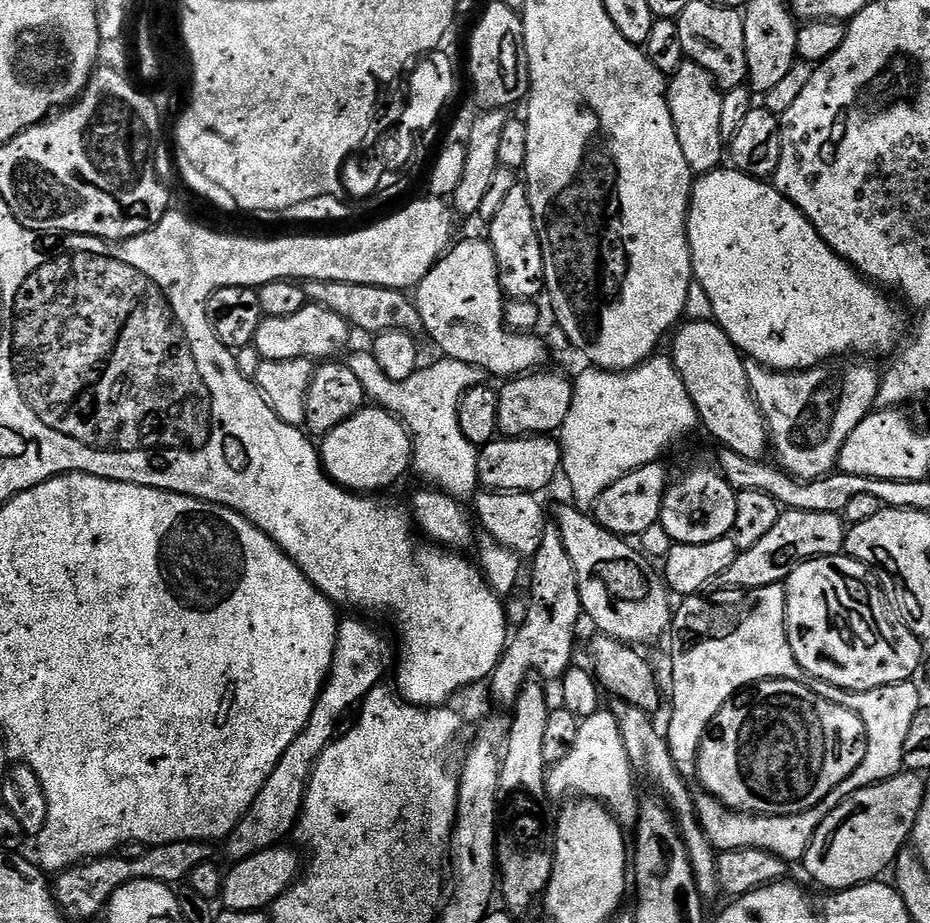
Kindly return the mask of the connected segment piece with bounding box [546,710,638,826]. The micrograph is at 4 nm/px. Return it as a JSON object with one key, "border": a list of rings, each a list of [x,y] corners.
{"border":[[[601,710],[580,720],[574,750],[570,750],[570,754],[566,754],[566,758],[562,758],[557,764],[551,765],[546,773],[546,792],[549,797],[564,796],[569,792],[569,797],[572,798],[598,800],[621,825],[632,826],[635,825],[638,815],[638,799],[636,800],[635,794],[632,793],[632,780],[634,781],[634,773],[626,754],[626,746],[622,742],[620,721],[611,710]]]}

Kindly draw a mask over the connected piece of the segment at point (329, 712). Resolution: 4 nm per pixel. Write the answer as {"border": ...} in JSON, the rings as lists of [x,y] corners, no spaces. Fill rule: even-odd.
{"border":[[[341,619],[339,623],[336,625],[336,645],[334,646],[334,654],[332,655],[332,667],[328,669],[327,677],[321,687],[320,696],[316,699],[316,705],[314,706],[314,710],[310,714],[310,718],[306,722],[306,726],[302,731],[298,734],[298,738],[294,738],[294,742],[290,742],[290,746],[287,750],[282,754],[282,758],[278,758],[278,762],[274,766],[274,770],[270,775],[266,778],[266,782],[262,786],[262,790],[258,790],[258,794],[254,798],[254,802],[248,808],[248,811],[244,813],[243,816],[240,817],[239,820],[236,821],[234,827],[232,827],[231,832],[227,833],[226,841],[228,840],[228,845],[225,846],[224,852],[226,855],[229,856],[229,861],[235,862],[237,860],[245,860],[246,858],[250,858],[254,854],[258,854],[262,850],[266,850],[267,848],[275,848],[277,845],[281,843],[280,840],[283,838],[284,835],[291,833],[293,829],[295,829],[296,821],[300,817],[300,810],[304,806],[304,801],[308,794],[308,779],[312,777],[312,771],[316,769],[316,763],[320,761],[320,756],[328,749],[328,745],[332,743],[333,740],[337,739],[338,731],[336,732],[336,723],[339,722],[340,719],[343,718],[344,715],[347,714],[348,711],[351,710],[352,707],[355,709],[357,705],[363,701],[364,697],[367,696],[368,691],[371,688],[377,687],[381,683],[380,680],[384,676],[384,671],[389,671],[390,665],[393,663],[394,660],[394,648],[392,652],[392,648],[388,645],[388,640],[386,637],[383,636],[382,633],[379,632],[378,629],[375,628],[372,624],[367,624],[364,620],[344,620]]]}

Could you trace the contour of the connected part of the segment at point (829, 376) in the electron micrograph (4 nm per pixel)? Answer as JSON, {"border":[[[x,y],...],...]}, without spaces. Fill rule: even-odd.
{"border":[[[836,358],[805,372],[773,372],[755,362],[747,365],[748,384],[768,421],[775,459],[785,472],[801,481],[818,480],[837,467],[846,438],[876,403],[881,373],[864,360],[867,359]]]}

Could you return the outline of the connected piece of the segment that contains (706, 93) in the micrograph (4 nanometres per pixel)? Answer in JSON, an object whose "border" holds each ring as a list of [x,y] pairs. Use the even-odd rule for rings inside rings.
{"border":[[[685,62],[679,70],[668,80],[668,105],[670,114],[674,118],[674,130],[678,134],[678,146],[682,146],[682,155],[690,165],[693,173],[703,174],[715,172],[726,160],[726,142],[722,138],[722,102],[724,92],[713,76],[702,66]]]}

